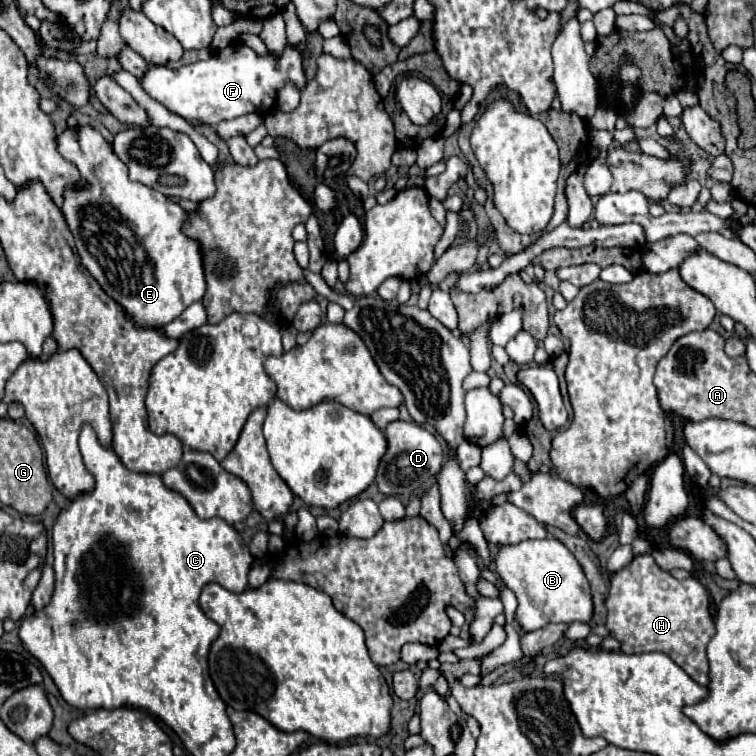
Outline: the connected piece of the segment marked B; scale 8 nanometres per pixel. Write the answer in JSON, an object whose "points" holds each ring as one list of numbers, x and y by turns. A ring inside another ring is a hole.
{"points":[[554,537,526,541,502,547,494,559,496,571,506,587,516,595,516,621,524,631,536,631,548,623,590,623,594,615,590,583,570,553,570,549]]}

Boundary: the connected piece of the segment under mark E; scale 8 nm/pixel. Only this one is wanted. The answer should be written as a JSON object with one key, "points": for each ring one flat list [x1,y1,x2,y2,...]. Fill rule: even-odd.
{"points":[[78,125,72,129,66,127,56,137,56,145,60,155,72,161,80,171,78,183,64,191,62,215,70,233,74,235,82,265,90,271,90,275,94,275,100,287,114,301,118,301,140,327,164,327,190,303,200,301,206,291,202,243,182,231,190,221,190,213,160,191,150,189,140,181,132,181,128,177,128,167,118,159,112,145,92,125]]}

